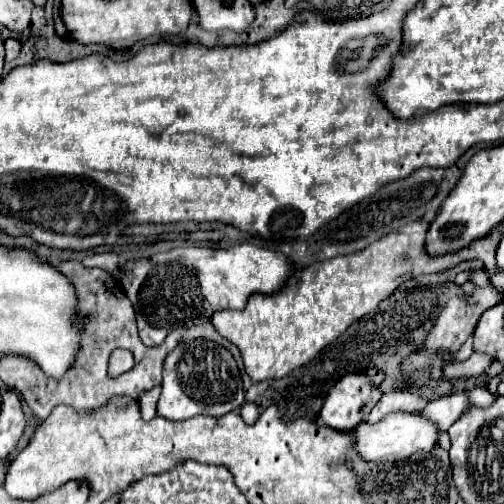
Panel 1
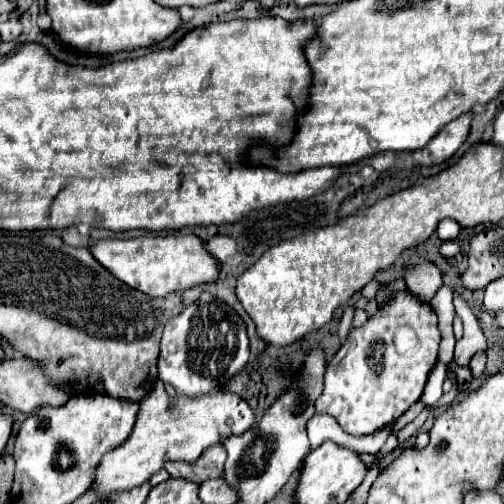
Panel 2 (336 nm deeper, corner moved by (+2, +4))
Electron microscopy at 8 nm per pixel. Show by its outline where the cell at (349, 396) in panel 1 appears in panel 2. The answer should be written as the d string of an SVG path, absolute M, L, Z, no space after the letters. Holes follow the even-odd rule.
M400 291L380 307L362 327L354 327L348 339L330 359L324 393L316 401L316 413L326 413L338 421L338 425L350 435L370 435L390 423L394 423L412 403L416 403L424 391L430 371L438 361L442 333L438 329L438 315L430 303L420 301L412 291Z

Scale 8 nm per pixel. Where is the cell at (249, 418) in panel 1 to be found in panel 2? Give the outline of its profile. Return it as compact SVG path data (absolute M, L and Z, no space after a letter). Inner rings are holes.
M156 381L146 399L140 401L140 413L130 439L122 447L110 451L106 459L102 459L92 489L98 495L134 489L150 479L154 473L158 473L166 461L180 459L192 463L206 447L216 445L230 435L240 435L248 431L252 423L254 411L238 393L218 391L194 399L186 395L176 395L170 405L170 395L166 395L164 383Z

